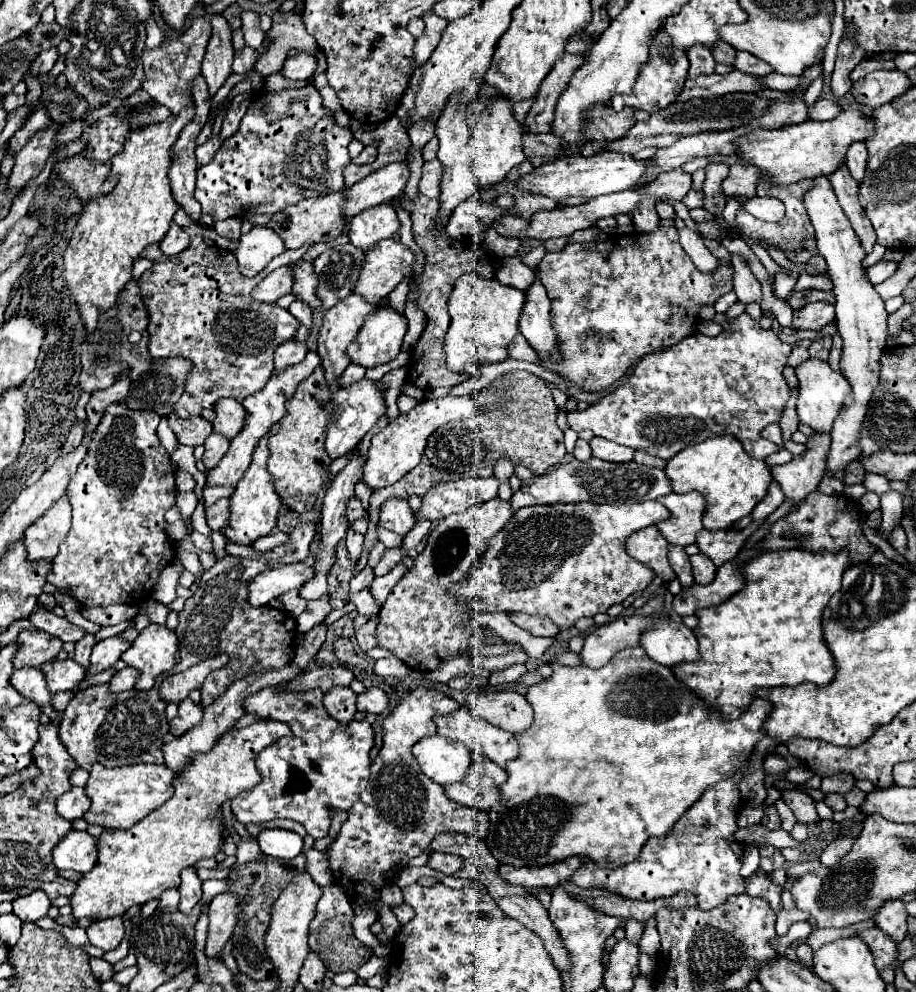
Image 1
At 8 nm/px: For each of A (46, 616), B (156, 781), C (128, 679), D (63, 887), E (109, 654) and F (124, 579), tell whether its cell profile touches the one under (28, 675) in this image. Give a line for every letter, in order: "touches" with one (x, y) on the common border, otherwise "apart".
A: apart
B: apart
C: apart
D: apart
E: apart
F: apart

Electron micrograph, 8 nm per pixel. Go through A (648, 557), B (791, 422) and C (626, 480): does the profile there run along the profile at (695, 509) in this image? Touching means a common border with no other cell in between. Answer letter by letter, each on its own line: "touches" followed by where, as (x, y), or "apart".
A: touches (662, 534)
B: apart
C: touches (663, 495)

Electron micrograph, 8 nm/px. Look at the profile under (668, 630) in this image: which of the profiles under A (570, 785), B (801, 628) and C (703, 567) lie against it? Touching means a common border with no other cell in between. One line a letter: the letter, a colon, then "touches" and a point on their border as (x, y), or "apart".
A: touches (652, 658)
B: touches (697, 649)
C: apart

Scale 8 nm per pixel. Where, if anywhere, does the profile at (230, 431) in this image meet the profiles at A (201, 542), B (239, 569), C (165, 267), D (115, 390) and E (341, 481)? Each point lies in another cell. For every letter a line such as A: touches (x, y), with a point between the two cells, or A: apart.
A: apart
B: apart
C: touches (226, 397)
D: apart
E: apart

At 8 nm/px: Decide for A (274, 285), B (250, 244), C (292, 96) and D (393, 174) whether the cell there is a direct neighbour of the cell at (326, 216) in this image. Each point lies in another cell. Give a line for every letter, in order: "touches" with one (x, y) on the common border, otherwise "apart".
A: apart
B: touches (277, 235)
C: touches (294, 204)
D: touches (342, 205)

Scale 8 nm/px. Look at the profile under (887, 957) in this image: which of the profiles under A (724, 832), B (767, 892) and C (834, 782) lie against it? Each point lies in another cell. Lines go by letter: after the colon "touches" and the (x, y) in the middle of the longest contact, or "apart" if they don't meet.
A: apart
B: apart
C: apart

